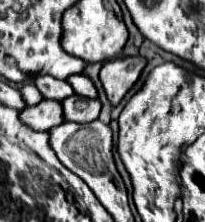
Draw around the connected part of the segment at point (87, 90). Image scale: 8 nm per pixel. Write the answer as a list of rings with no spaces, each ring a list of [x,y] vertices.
[[[71,75],[67,79],[67,83],[73,87],[73,91],[81,97],[87,97],[87,99],[95,99],[97,97],[97,89],[93,85],[93,81],[87,77],[87,75]]]

